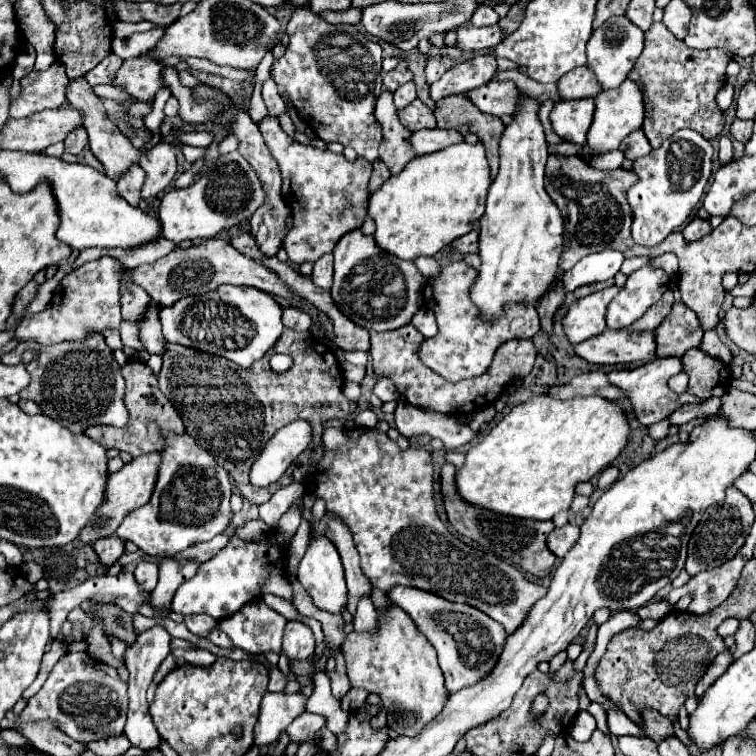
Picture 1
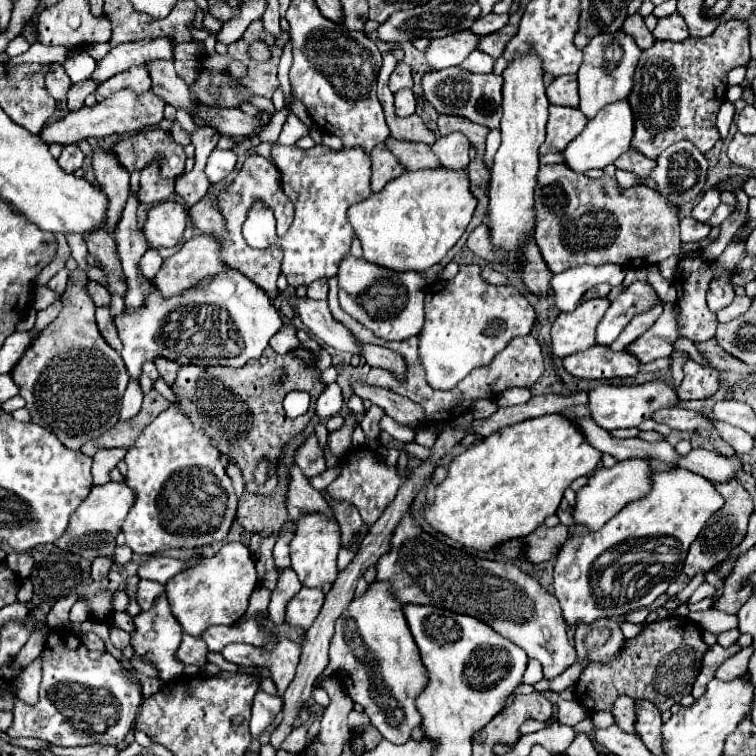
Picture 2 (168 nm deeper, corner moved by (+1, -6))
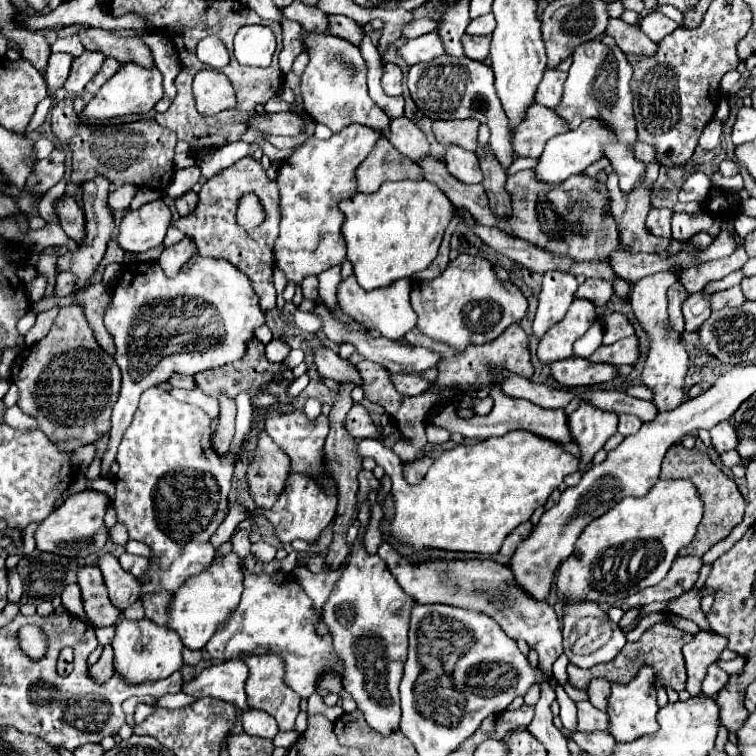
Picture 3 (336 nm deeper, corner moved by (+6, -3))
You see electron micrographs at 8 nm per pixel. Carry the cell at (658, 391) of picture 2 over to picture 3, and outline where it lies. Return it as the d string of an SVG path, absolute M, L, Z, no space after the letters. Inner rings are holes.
M580 406L568 416L570 438L580 448L578 472L586 472L594 454L616 432L616 428L618 416L604 410L594 410L594 406Z

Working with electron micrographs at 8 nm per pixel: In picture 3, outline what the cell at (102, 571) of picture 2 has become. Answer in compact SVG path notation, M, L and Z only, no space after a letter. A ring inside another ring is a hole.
M82 566L78 570L78 586L82 590L82 604L88 622L94 628L114 626L120 618L120 610L110 602L98 566Z

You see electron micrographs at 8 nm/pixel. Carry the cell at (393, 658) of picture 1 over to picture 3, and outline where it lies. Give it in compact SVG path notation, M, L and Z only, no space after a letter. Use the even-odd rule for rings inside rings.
M356 540L352 542L346 568L342 576L338 578L336 588L332 590L330 598L322 606L322 620L326 622L334 638L334 648L346 666L342 684L356 700L366 722L380 734L390 734L392 728L398 728L398 718L400 718L398 682L404 674L404 662L406 662L406 650L408 650L408 622L410 622L410 612L414 604L416 604L414 598L404 594L404 590L398 586L398 582L390 574L386 562L376 554L370 556L364 550L364 544Z

